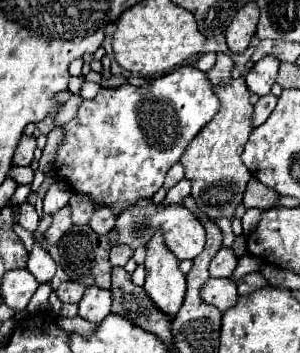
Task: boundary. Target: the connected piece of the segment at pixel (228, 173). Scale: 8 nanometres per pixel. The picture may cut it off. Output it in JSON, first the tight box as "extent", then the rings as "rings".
{"extent":[181,78,253,222],"rings":[[[229,78],[215,86],[215,94],[221,102],[217,116],[197,134],[181,156],[185,178],[191,180],[191,196],[195,198],[201,212],[213,222],[219,218],[233,220],[235,208],[243,202],[245,186],[251,180],[249,170],[241,162],[243,146],[253,132],[253,104],[249,102],[249,88],[243,78]]]}

